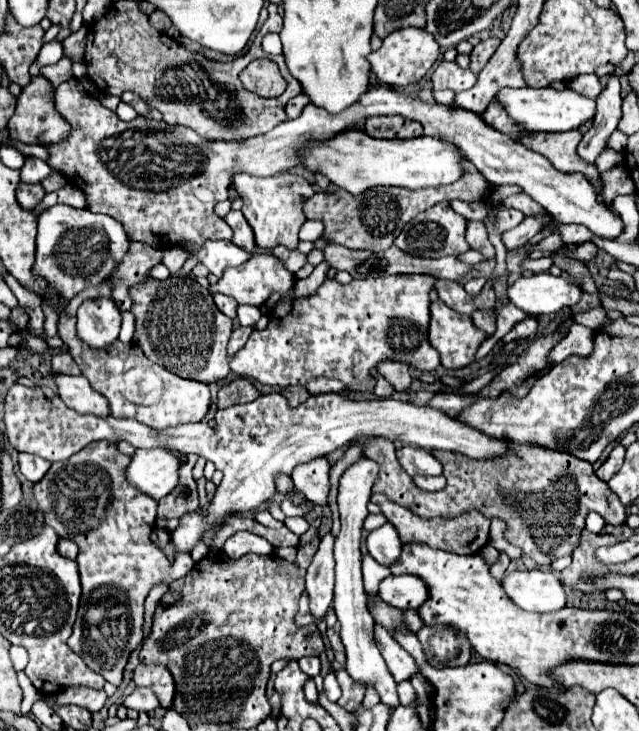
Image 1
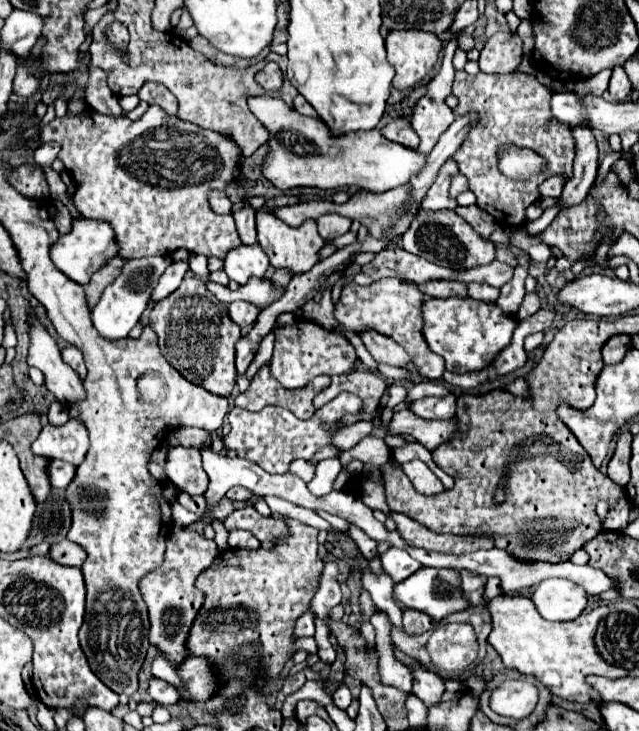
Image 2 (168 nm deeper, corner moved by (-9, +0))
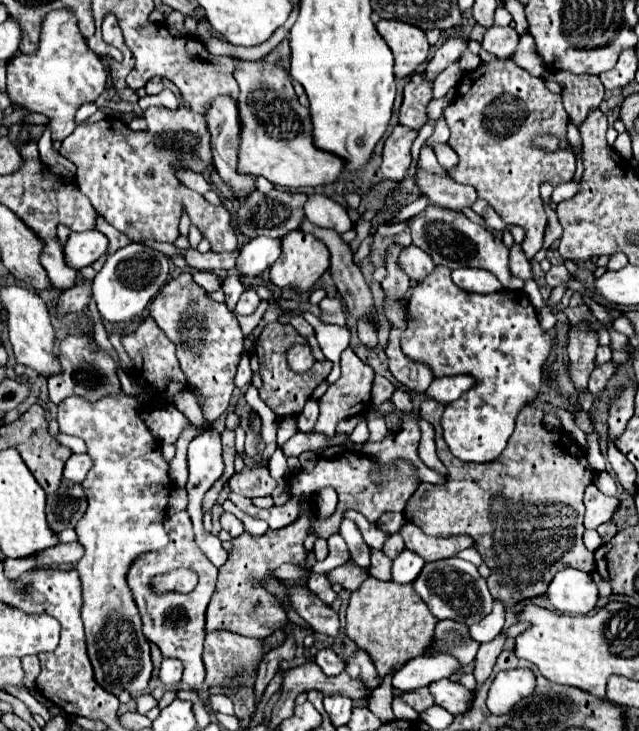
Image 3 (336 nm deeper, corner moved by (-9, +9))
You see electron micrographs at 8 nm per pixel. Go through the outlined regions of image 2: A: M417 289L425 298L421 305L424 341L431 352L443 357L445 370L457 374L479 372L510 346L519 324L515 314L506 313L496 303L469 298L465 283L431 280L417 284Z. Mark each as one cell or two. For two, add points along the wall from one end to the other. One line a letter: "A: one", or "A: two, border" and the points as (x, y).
A: two, border (466, 296), (427, 297), (425, 299)

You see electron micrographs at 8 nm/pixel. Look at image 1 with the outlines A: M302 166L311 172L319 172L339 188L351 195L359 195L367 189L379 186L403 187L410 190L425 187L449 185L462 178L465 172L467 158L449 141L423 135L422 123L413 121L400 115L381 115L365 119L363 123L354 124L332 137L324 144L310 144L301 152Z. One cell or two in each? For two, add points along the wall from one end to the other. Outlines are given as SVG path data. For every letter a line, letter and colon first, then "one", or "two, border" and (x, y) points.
A: two, border (362, 123), (361, 128), (376, 138), (409, 138), (422, 135)

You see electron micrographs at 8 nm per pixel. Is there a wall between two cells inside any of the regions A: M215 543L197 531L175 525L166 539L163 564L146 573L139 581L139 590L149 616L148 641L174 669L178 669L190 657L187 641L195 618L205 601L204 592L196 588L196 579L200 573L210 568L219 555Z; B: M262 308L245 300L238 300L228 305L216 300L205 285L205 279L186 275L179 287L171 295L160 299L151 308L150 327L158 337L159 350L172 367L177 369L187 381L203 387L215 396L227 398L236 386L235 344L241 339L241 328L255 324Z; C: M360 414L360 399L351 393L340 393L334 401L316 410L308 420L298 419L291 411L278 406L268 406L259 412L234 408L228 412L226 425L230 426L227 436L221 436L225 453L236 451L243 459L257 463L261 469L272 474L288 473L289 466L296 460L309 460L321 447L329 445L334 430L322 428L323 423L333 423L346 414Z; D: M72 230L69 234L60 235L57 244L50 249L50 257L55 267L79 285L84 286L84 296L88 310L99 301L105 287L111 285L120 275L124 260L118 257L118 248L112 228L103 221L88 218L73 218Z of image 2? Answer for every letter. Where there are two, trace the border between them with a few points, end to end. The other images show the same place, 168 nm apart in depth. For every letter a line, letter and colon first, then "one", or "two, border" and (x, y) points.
A: one
B: two, border (227, 305), (228, 316), (240, 328)
C: one
D: two, border (117, 256), (113, 256), (105, 262), (89, 278), (85, 286)

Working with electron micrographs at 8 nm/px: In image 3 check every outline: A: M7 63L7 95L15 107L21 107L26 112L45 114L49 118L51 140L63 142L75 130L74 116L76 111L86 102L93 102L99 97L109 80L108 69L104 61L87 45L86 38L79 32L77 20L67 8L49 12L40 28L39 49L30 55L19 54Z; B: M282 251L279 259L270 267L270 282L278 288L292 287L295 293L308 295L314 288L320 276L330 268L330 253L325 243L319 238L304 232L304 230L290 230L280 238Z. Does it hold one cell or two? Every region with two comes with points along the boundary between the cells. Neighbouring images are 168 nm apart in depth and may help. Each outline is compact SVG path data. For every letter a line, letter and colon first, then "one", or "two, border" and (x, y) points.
A: one
B: one

